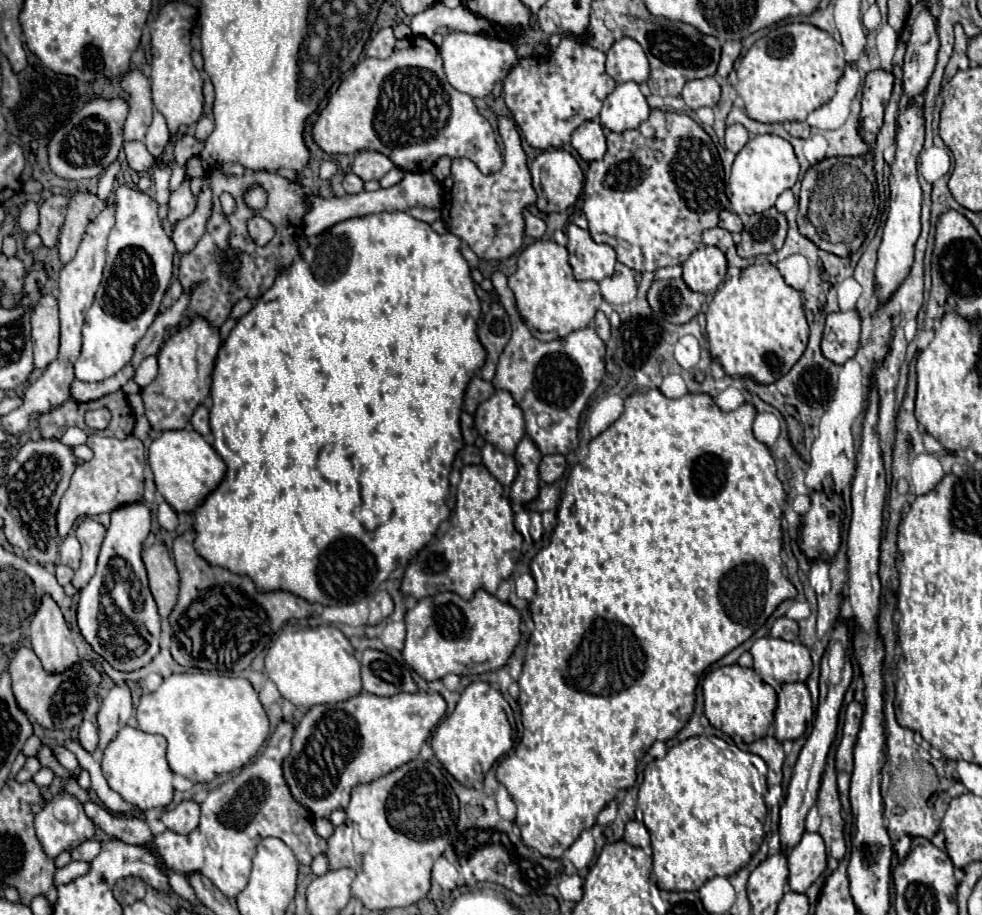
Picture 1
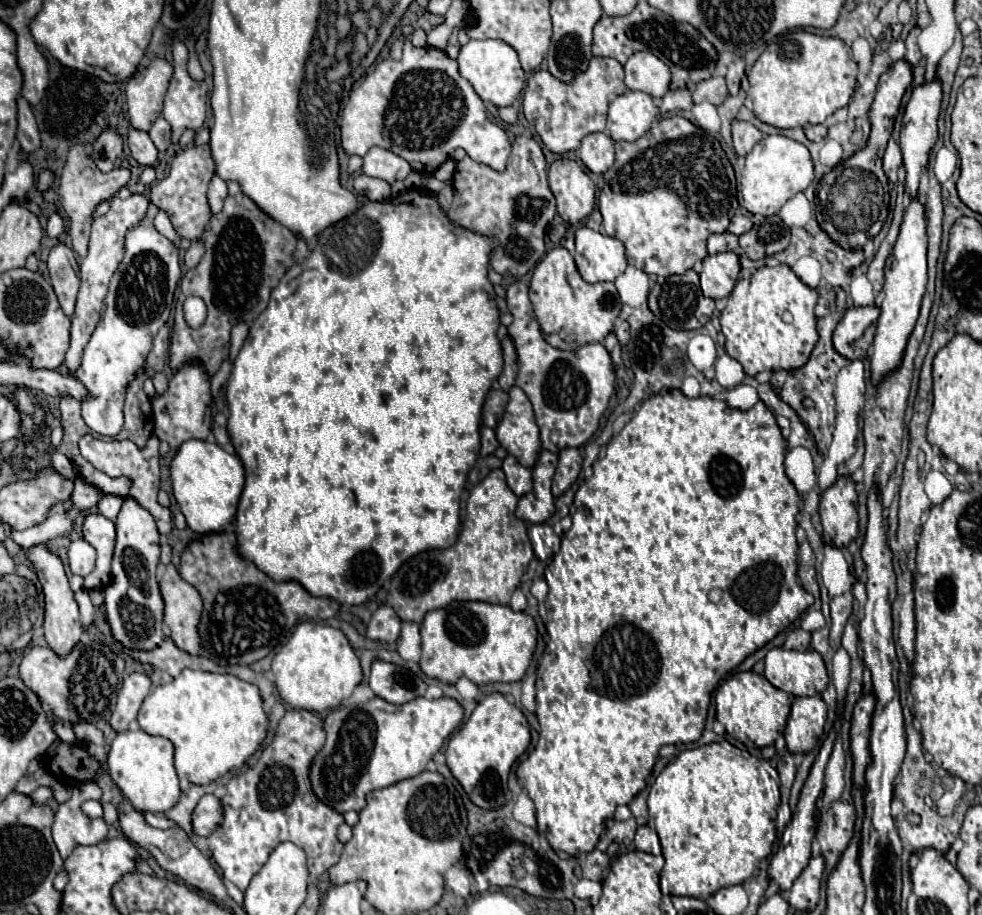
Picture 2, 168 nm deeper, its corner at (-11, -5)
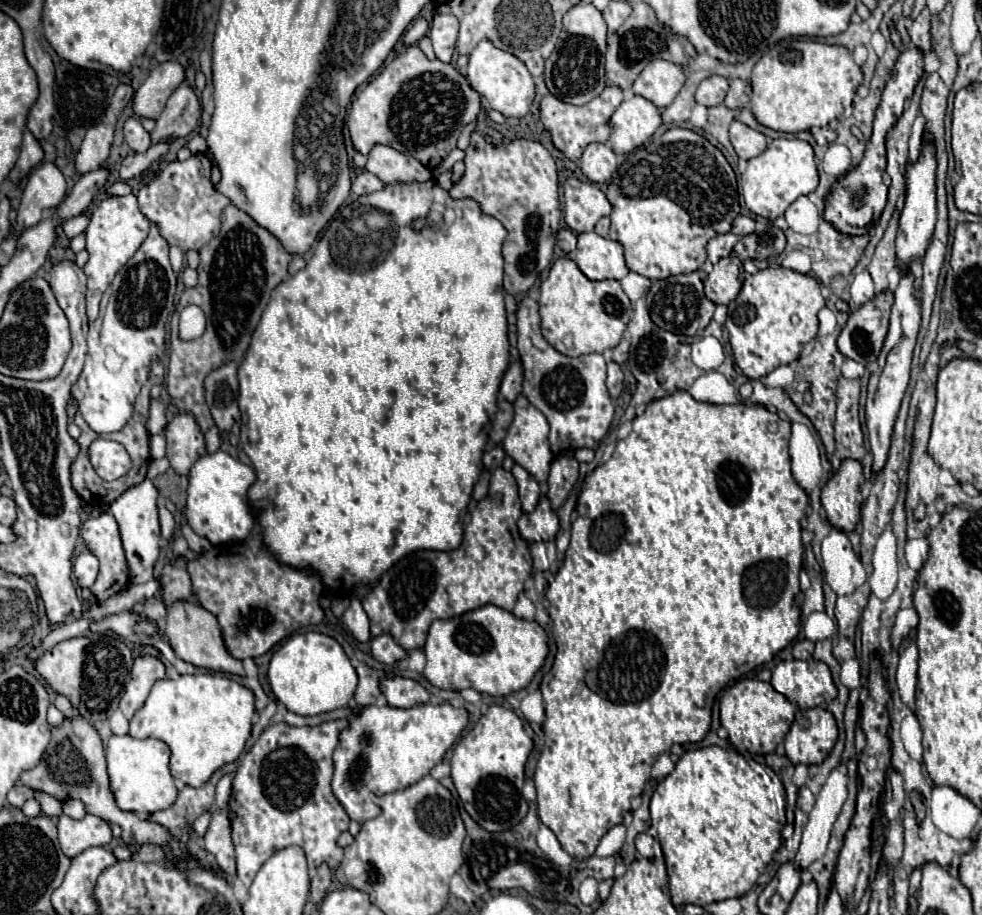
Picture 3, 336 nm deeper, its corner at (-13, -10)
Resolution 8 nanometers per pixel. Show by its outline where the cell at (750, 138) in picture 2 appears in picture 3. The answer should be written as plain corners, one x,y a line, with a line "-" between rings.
733,121
729,127
729,137
735,153
741,159
753,159
767,147
767,137
739,121

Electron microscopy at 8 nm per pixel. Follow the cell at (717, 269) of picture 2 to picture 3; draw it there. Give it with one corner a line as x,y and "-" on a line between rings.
735,255
719,259
705,279
705,295
713,303
729,305
743,285
743,265

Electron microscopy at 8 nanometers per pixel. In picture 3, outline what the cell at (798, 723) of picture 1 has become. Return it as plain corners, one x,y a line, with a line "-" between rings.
823,707
797,709
791,731
785,737
785,753
793,765
823,763
837,741
837,723

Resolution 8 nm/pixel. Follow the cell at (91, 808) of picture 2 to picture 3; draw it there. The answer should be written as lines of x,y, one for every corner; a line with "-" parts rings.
69,799
63,803
63,813
73,819
83,819
87,815
87,809
85,809
85,803
81,803
77,799

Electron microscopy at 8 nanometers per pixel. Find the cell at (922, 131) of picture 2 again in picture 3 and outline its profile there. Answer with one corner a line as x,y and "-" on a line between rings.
931,139
923,141
919,149
919,157
905,167
905,203
901,209
901,221
899,221
899,233
897,233
897,257
901,261
901,269
909,269
917,255
923,255
927,249
927,243
931,239
933,227
935,227
935,215
937,215
937,197
935,197
935,173
937,173
937,161
935,161
935,143

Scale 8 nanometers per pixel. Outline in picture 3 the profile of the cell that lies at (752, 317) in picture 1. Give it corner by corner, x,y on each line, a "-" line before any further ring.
763,269
763,271
757,271
755,275
749,275
743,281
743,287
737,299
729,303
729,317
725,323
737,367
749,379
761,379
767,373
771,373
775,367
797,361
803,347
813,337
817,337
817,327
819,327
817,313
821,307
825,307
825,299
821,293
821,285
817,283
815,277
801,275
793,269

